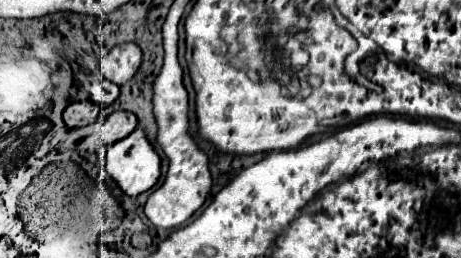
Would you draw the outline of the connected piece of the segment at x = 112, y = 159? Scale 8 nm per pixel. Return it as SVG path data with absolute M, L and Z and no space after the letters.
M137 128L107 150L107 172L129 196L139 196L157 184L161 158L143 128Z

